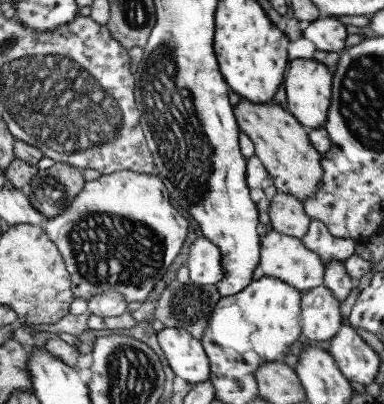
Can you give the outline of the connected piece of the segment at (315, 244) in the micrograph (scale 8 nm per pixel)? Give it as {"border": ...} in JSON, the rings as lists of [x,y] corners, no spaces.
{"border":[[[314,218],[309,219],[306,234],[300,239],[300,242],[322,259],[324,267],[330,259],[346,260],[351,254],[354,254],[354,246],[357,243],[354,239],[332,236],[326,230],[326,225]]]}

